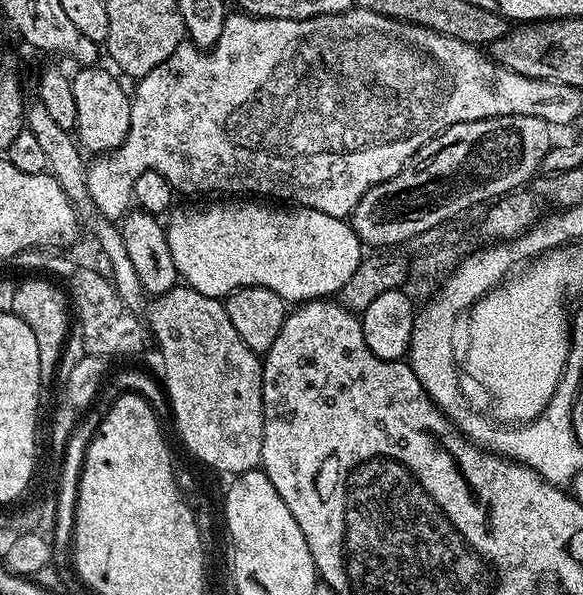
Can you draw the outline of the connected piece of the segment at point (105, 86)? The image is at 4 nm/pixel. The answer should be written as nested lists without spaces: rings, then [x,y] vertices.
[[[95,64],[79,69],[78,75],[72,78],[72,96],[76,96],[76,141],[83,151],[91,150],[91,155],[101,156],[111,153],[124,144],[128,136],[128,128],[132,120],[132,108],[130,107],[131,95],[125,90],[112,75],[106,70],[101,70],[101,65]]]

